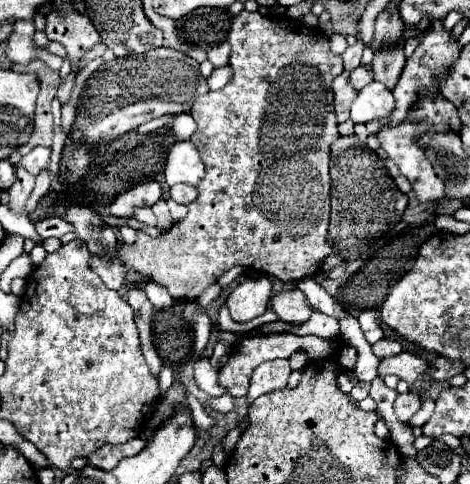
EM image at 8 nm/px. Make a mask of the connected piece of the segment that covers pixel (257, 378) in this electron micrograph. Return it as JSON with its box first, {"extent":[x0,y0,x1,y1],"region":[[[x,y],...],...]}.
{"extent":[247,360,291,404],"region":[[[271,360],[271,362],[257,366],[257,370],[253,372],[253,378],[251,378],[247,402],[251,404],[255,398],[259,398],[263,394],[287,388],[289,374],[291,374],[289,360]]]}

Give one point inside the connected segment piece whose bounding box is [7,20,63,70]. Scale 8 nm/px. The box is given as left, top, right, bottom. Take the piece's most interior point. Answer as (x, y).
(20, 48)

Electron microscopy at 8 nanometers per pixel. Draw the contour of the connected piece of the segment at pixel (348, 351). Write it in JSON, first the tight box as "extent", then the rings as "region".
{"extent":[337,346,357,372],"region":[[[343,346],[339,350],[339,356],[337,356],[337,362],[343,370],[351,372],[355,368],[355,362],[357,362],[357,350],[353,346]]]}

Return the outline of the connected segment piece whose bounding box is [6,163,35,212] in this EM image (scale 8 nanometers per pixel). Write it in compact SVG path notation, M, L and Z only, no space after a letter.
M19 163L16 166L17 180L6 190L9 194L8 208L9 210L13 210L13 212L23 212L25 202L27 202L31 190L33 190L35 178L25 168L21 167Z

